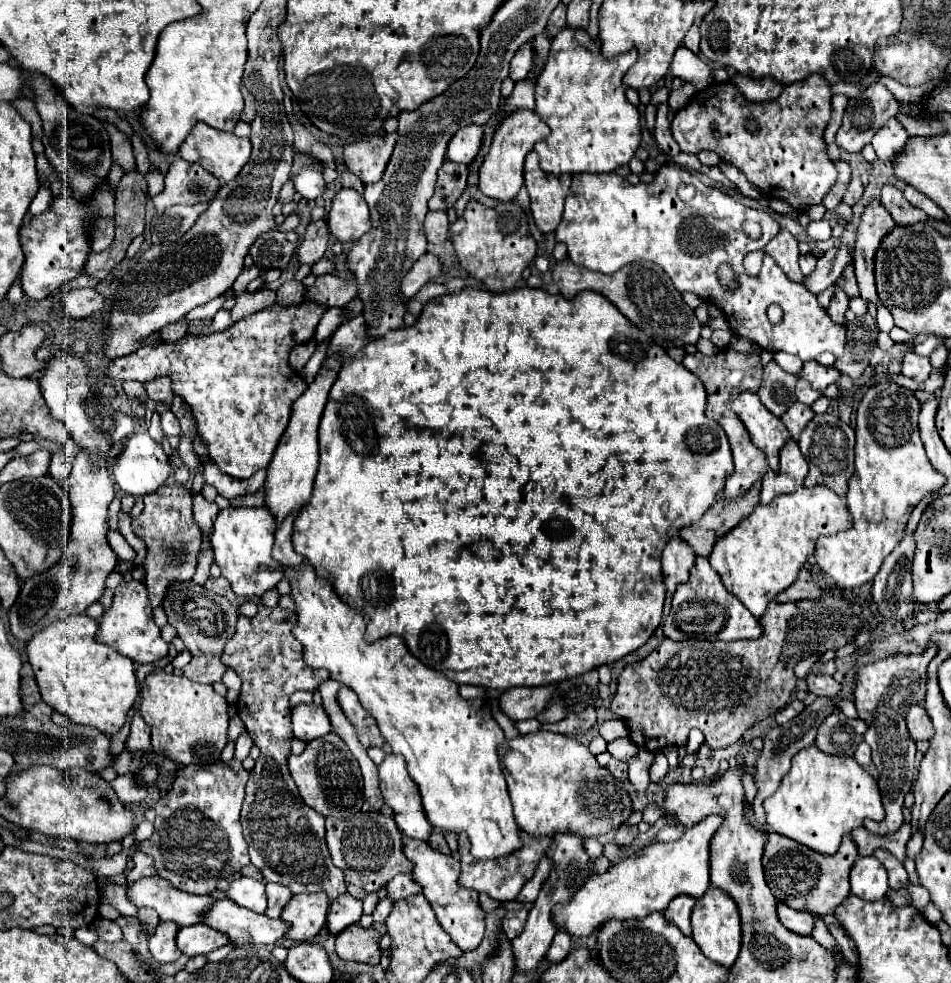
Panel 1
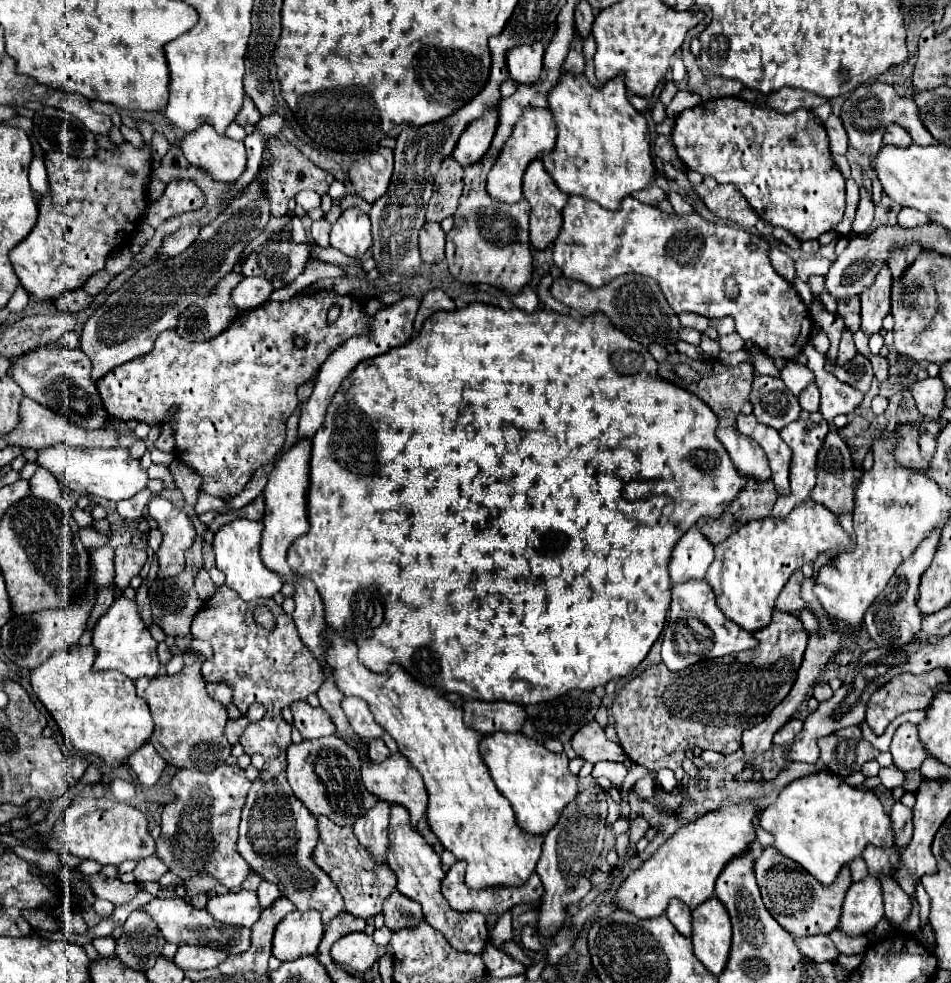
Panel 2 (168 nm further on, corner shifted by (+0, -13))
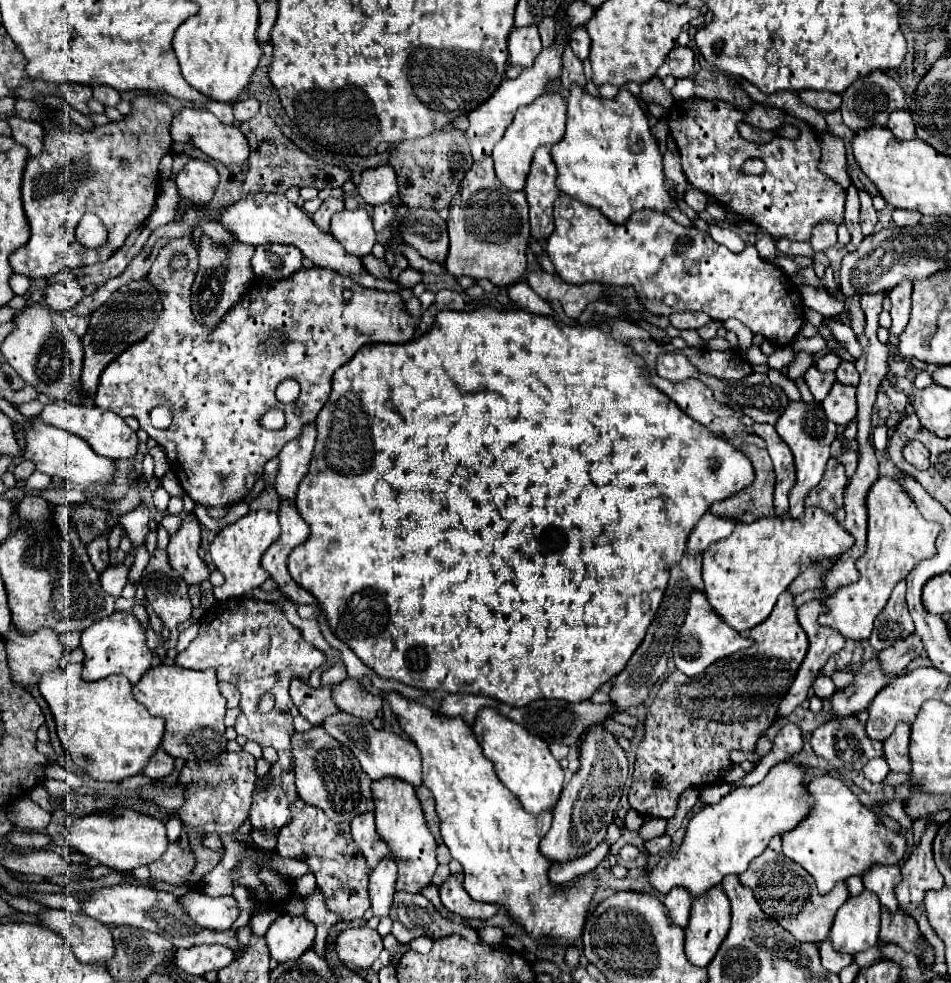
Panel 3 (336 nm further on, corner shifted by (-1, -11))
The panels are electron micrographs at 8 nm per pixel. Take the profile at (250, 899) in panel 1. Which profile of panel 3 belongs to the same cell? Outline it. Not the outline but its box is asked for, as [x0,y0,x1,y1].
[180,890,240,930]

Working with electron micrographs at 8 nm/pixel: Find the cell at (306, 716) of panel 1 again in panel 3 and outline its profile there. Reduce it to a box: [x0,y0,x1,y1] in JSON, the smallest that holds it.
[290,680,338,726]

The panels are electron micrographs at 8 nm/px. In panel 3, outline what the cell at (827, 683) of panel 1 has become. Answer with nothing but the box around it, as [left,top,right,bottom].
[814,676,834,700]

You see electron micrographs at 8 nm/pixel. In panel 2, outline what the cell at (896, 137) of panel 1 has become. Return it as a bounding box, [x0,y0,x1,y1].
[883,124,913,146]

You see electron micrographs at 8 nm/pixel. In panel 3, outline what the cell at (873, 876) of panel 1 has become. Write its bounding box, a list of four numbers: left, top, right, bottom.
[830,890,880,954]

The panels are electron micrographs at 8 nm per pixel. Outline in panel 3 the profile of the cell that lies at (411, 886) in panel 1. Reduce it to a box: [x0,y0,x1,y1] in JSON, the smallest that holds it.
[390,892,482,944]

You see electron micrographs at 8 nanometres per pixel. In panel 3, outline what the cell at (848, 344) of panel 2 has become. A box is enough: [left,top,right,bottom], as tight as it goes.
[836,360,858,386]

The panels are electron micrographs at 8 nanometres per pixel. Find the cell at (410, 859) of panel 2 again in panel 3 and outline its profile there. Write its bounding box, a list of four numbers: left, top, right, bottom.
[372,778,438,894]

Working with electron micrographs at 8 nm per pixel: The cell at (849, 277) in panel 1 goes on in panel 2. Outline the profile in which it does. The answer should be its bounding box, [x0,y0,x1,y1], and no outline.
[837,296,861,332]

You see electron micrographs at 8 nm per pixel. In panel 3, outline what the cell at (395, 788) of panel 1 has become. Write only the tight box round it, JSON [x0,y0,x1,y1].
[322,712,422,788]

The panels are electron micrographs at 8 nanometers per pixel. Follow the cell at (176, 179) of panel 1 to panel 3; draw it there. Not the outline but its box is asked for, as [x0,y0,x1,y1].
[176,160,218,204]

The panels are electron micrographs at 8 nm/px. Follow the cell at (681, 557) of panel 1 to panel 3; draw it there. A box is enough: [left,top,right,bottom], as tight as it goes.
[686,512,736,554]

